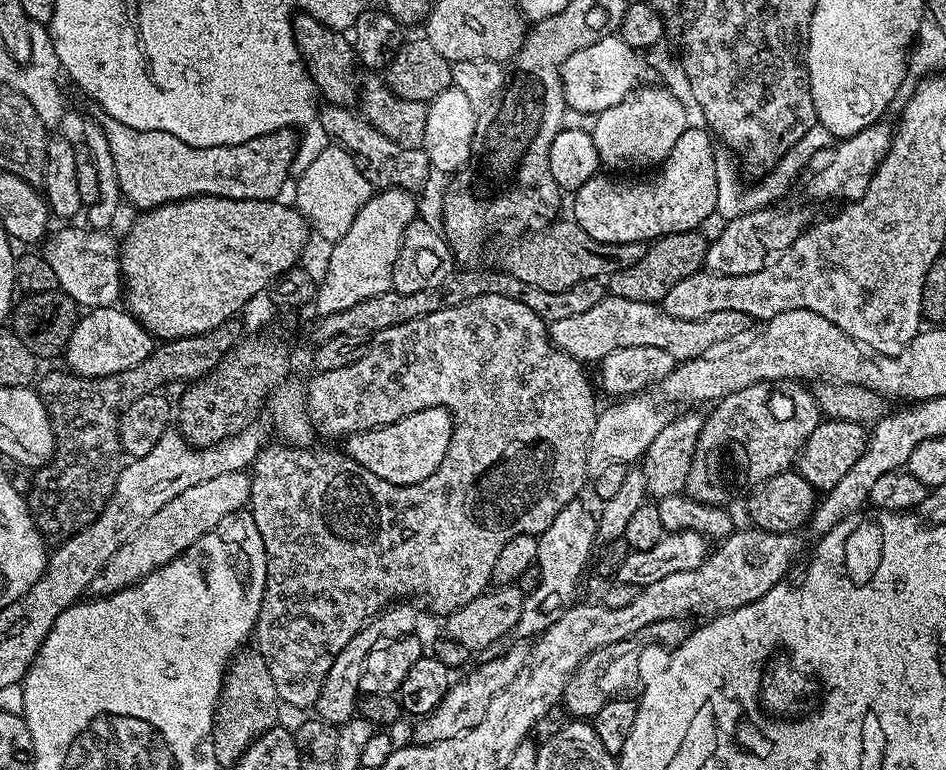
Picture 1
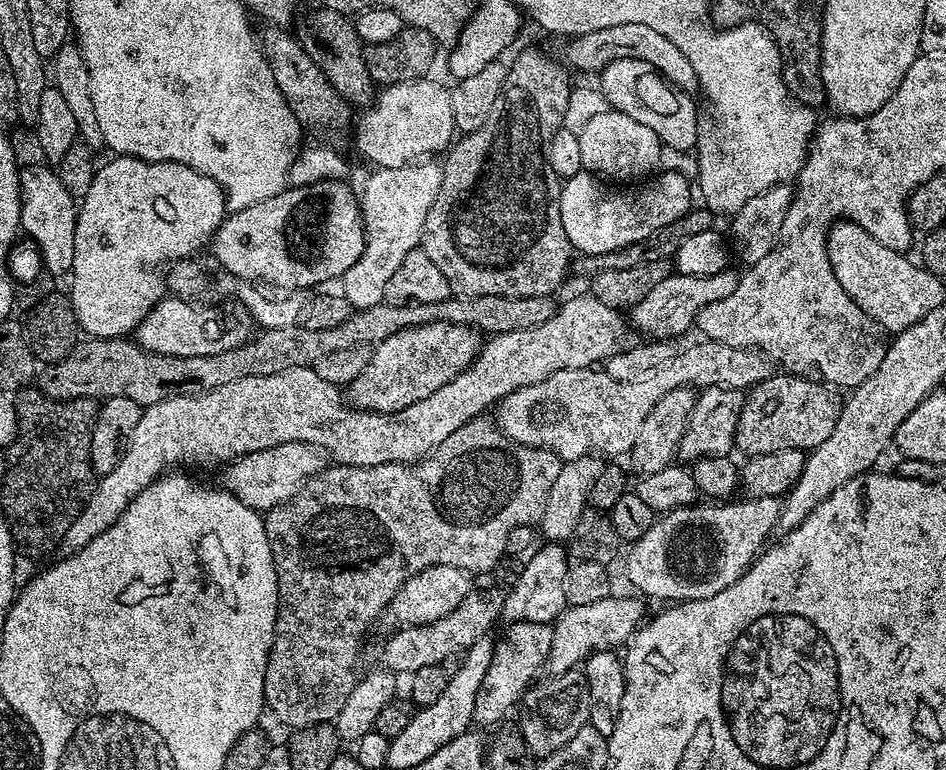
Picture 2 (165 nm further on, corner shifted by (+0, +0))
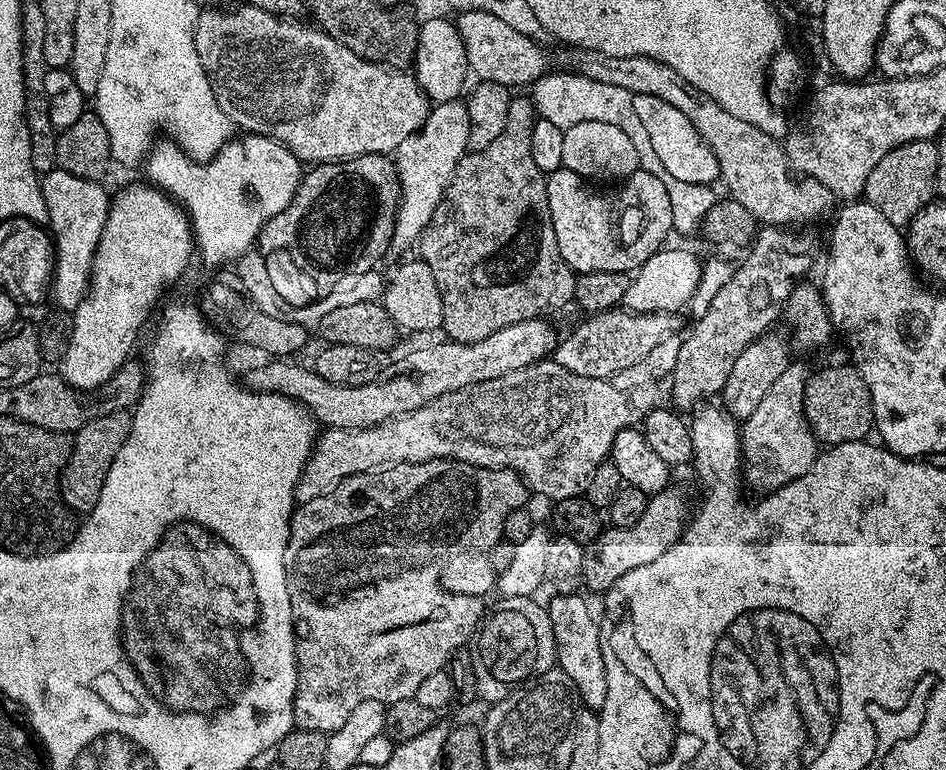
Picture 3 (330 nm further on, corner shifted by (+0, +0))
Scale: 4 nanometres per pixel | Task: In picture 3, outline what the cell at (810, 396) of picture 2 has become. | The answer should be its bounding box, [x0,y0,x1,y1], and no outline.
[804,362,876,446]

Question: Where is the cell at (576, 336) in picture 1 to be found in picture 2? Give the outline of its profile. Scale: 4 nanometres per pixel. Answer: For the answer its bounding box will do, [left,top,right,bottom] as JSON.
[62,294,629,553]

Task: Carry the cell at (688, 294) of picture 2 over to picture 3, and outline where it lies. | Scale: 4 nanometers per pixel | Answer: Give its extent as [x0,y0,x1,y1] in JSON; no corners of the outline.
[554,306,681,380]

